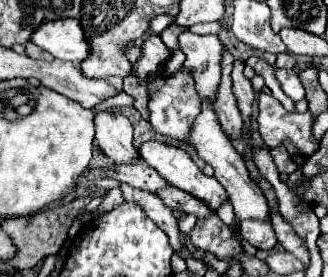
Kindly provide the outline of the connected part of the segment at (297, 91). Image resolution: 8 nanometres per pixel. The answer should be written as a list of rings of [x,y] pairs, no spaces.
[[[276,69],[276,79],[280,81],[282,91],[292,99],[292,101],[300,101],[304,99],[304,87],[296,75],[296,71],[288,71],[288,69]]]

